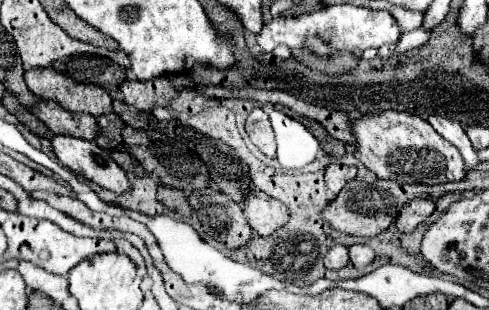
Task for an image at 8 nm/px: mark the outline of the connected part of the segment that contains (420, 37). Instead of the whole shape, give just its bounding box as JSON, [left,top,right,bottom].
[396,28,428,54]

